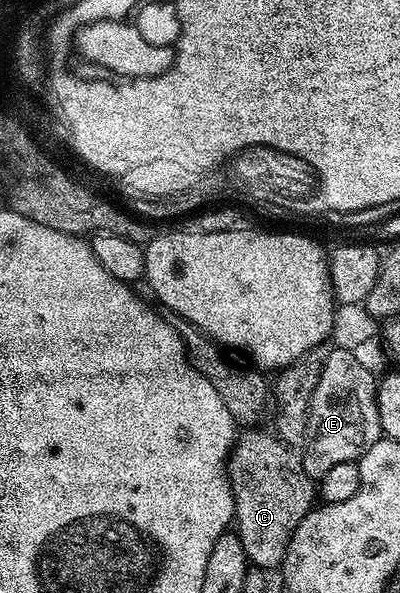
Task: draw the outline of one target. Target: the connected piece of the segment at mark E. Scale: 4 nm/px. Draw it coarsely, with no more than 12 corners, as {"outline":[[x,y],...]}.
{"outline":[[331,348],[306,416],[321,479],[383,440],[375,374]]}

